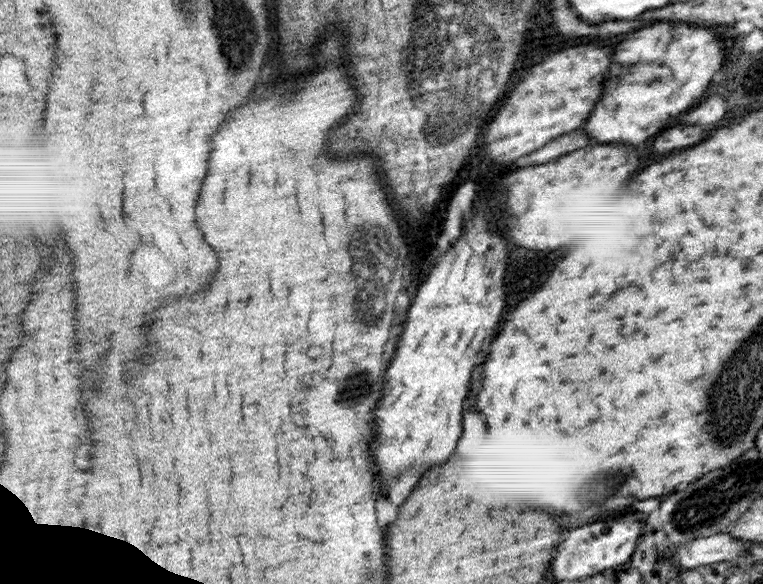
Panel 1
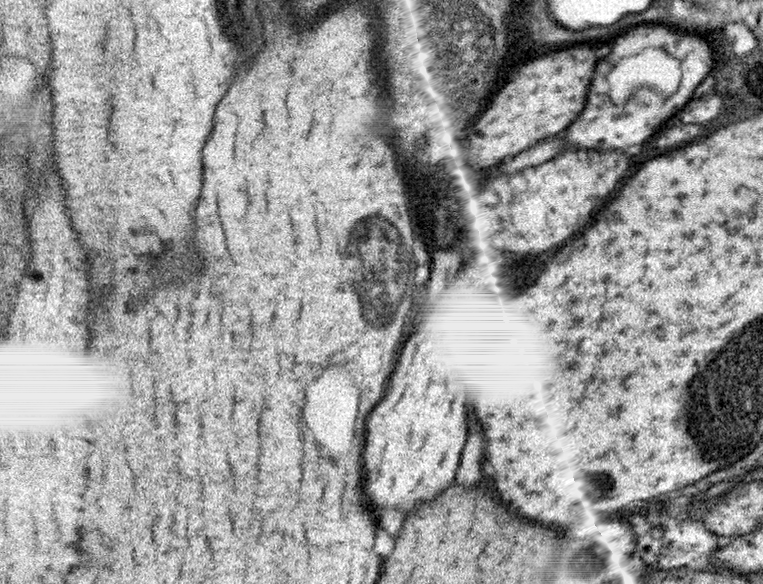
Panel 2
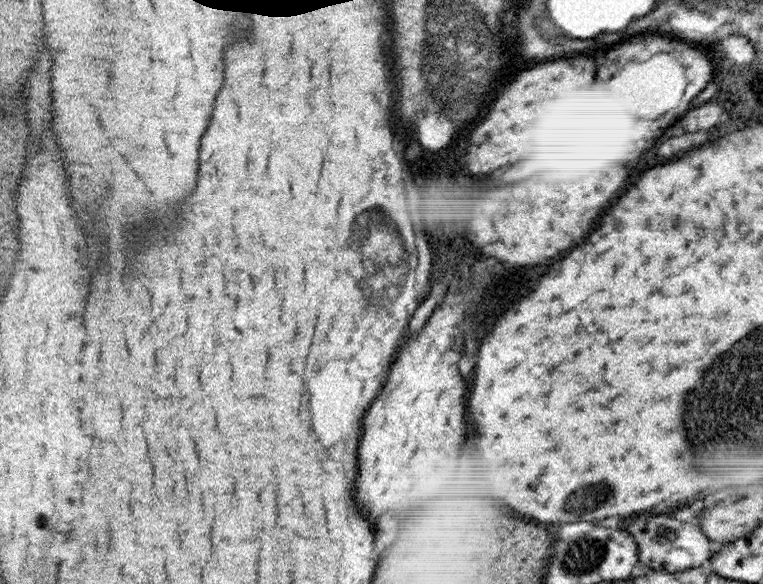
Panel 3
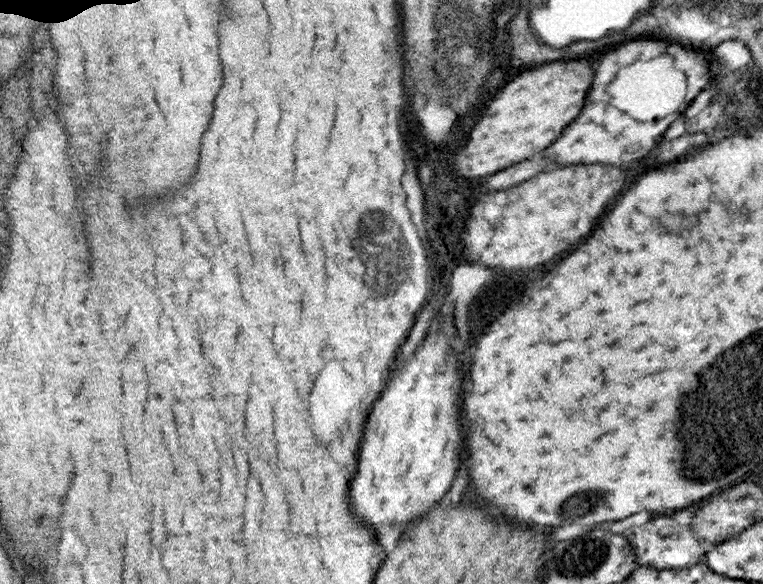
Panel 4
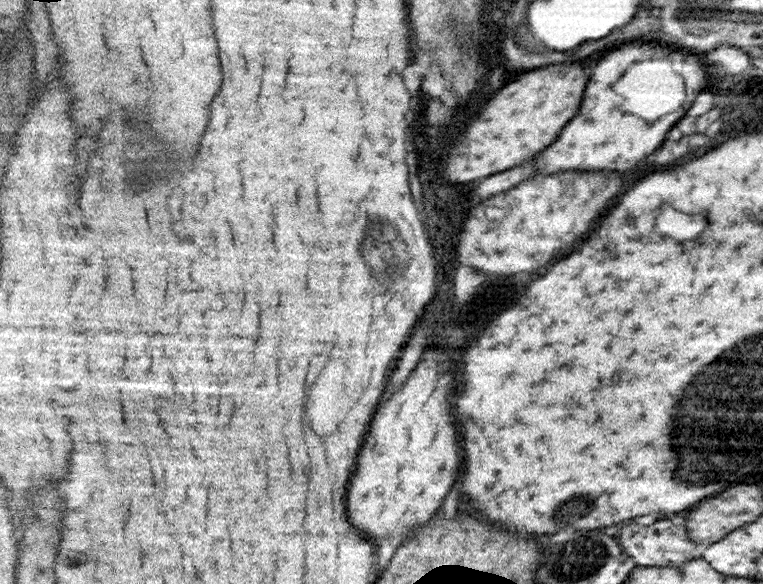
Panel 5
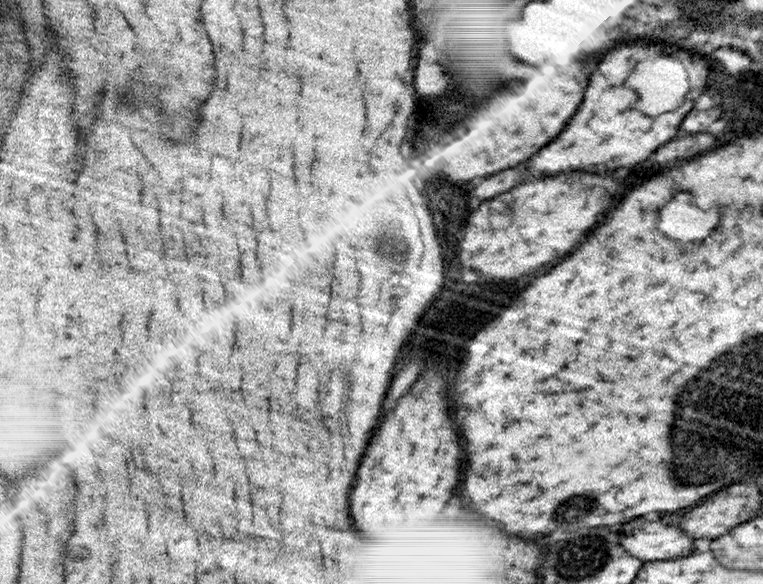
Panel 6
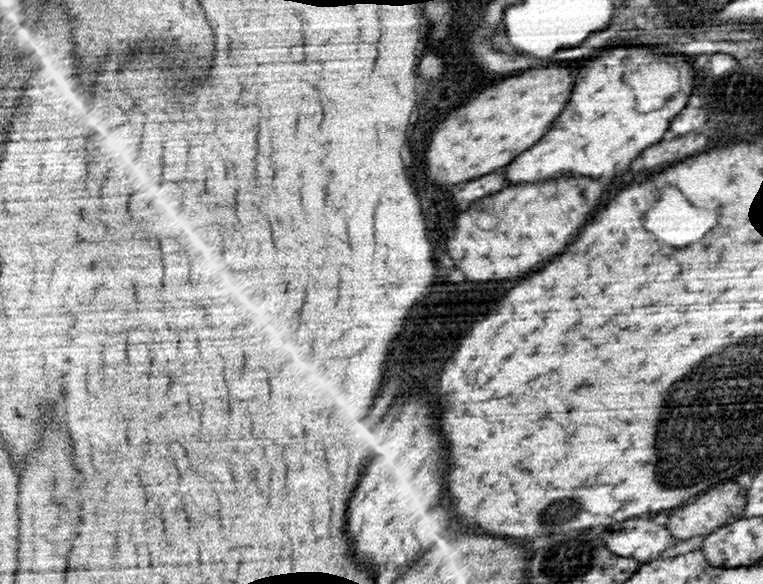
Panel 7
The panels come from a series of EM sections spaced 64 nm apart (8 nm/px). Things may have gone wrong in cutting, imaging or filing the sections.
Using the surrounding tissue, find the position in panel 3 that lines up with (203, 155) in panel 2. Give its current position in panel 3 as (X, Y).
(201, 149)

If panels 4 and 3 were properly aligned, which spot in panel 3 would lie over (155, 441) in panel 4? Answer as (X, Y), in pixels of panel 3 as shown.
(155, 441)

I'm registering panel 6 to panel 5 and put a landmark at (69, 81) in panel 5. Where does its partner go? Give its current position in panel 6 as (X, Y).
(64, 86)

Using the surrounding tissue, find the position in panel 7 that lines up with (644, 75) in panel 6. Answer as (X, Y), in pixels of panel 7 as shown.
(634, 74)

